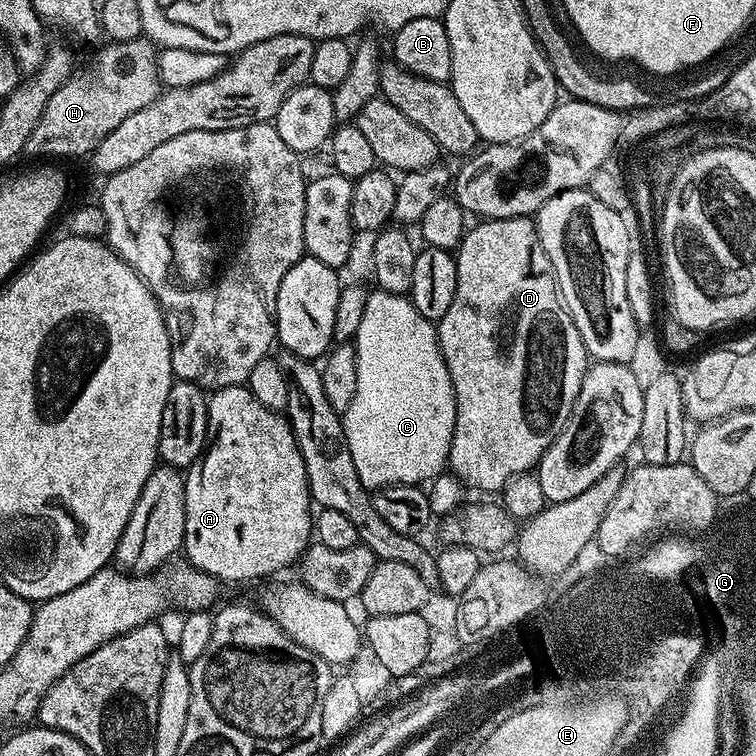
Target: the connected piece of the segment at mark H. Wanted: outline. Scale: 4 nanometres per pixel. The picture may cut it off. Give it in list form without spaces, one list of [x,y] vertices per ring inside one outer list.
[[[141,38],[139,40],[131,40],[130,42],[118,42],[117,44],[108,42],[105,45],[105,48],[96,56],[96,73],[93,74],[92,80],[87,80],[86,77],[76,74],[67,80],[61,88],[54,90],[54,94],[50,94],[50,102],[46,102],[46,110],[42,110],[42,118],[38,118],[38,126],[34,126],[34,130],[30,134],[30,142],[26,142],[24,147],[23,155],[25,157],[37,156],[40,159],[37,161],[40,162],[60,162],[56,160],[68,160],[71,156],[87,157],[100,145],[102,138],[106,138],[106,134],[110,134],[110,130],[114,130],[114,126],[118,126],[125,118],[130,118],[130,114],[134,114],[134,110],[142,110],[142,106],[150,106],[150,102],[160,95],[162,85],[156,73],[156,52],[153,45],[147,39]]]

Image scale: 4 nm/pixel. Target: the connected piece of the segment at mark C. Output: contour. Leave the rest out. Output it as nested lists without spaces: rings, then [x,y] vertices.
[[[372,290],[366,296],[366,310],[362,310],[362,322],[358,322],[358,330],[354,337],[356,350],[356,366],[358,374],[358,390],[354,390],[354,402],[350,402],[348,411],[343,413],[342,423],[344,436],[350,446],[350,458],[354,458],[354,470],[358,470],[358,478],[362,486],[369,490],[379,490],[393,486],[420,486],[425,482],[431,482],[445,471],[448,462],[448,451],[456,425],[456,399],[454,398],[454,386],[450,382],[450,374],[446,370],[446,362],[440,353],[440,340],[436,337],[436,324],[427,320],[412,305],[407,295],[399,296],[389,292]]]

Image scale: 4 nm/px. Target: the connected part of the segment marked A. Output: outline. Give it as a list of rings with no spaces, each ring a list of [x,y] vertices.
[[[235,384],[229,388],[217,388],[211,393],[208,402],[208,442],[198,461],[198,467],[191,474],[184,477],[184,509],[186,510],[186,522],[184,523],[183,555],[188,555],[188,560],[197,572],[205,572],[207,576],[215,576],[217,581],[224,580],[256,580],[259,576],[272,576],[283,568],[288,568],[297,563],[304,555],[305,548],[310,543],[310,537],[314,532],[314,512],[308,509],[310,497],[308,495],[308,479],[306,478],[306,466],[302,454],[296,445],[296,439],[292,433],[292,425],[281,413],[271,412],[244,384]]]

